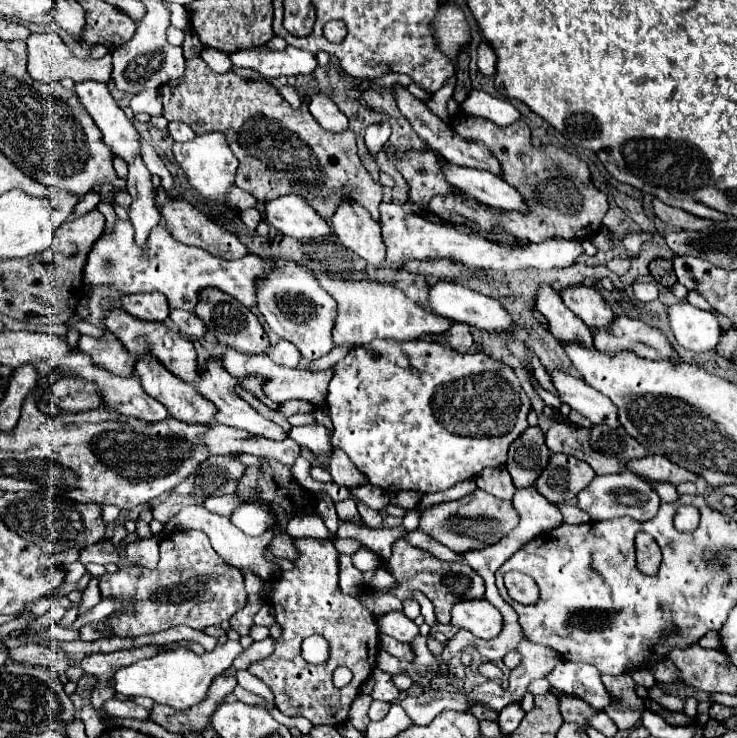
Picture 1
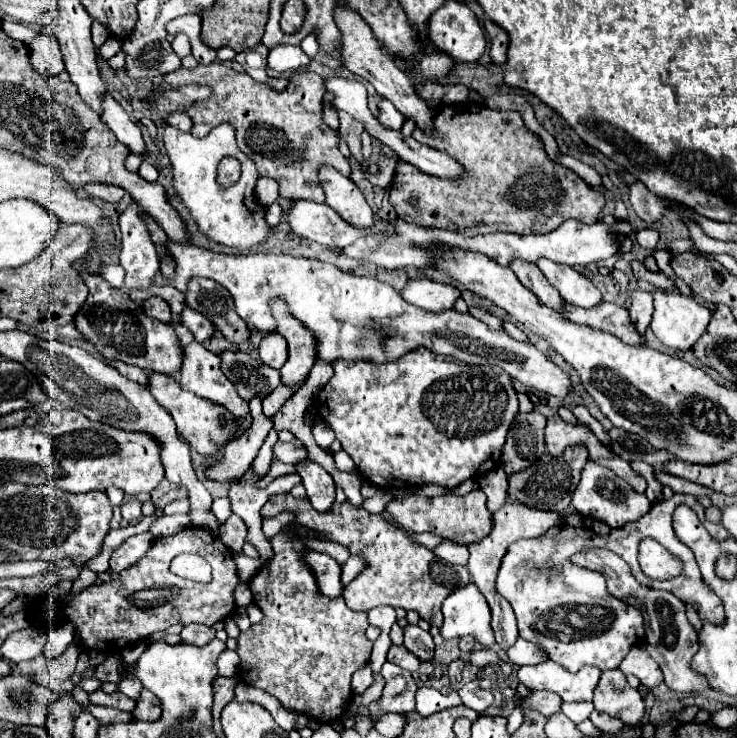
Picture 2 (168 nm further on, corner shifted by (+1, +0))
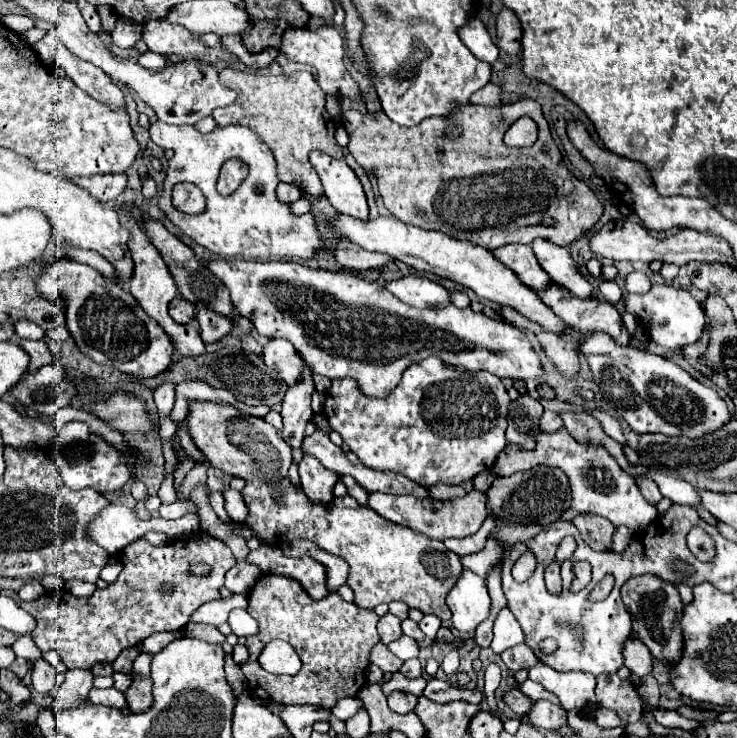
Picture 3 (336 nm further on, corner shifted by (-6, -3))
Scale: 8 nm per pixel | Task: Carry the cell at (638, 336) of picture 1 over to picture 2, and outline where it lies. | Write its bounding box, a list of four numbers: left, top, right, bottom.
[565,303,645,345]

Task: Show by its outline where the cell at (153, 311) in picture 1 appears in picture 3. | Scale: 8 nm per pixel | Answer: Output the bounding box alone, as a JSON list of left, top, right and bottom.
[170,296,196,324]

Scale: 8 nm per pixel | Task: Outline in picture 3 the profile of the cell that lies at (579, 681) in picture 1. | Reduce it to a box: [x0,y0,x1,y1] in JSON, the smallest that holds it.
[528,662,596,712]

